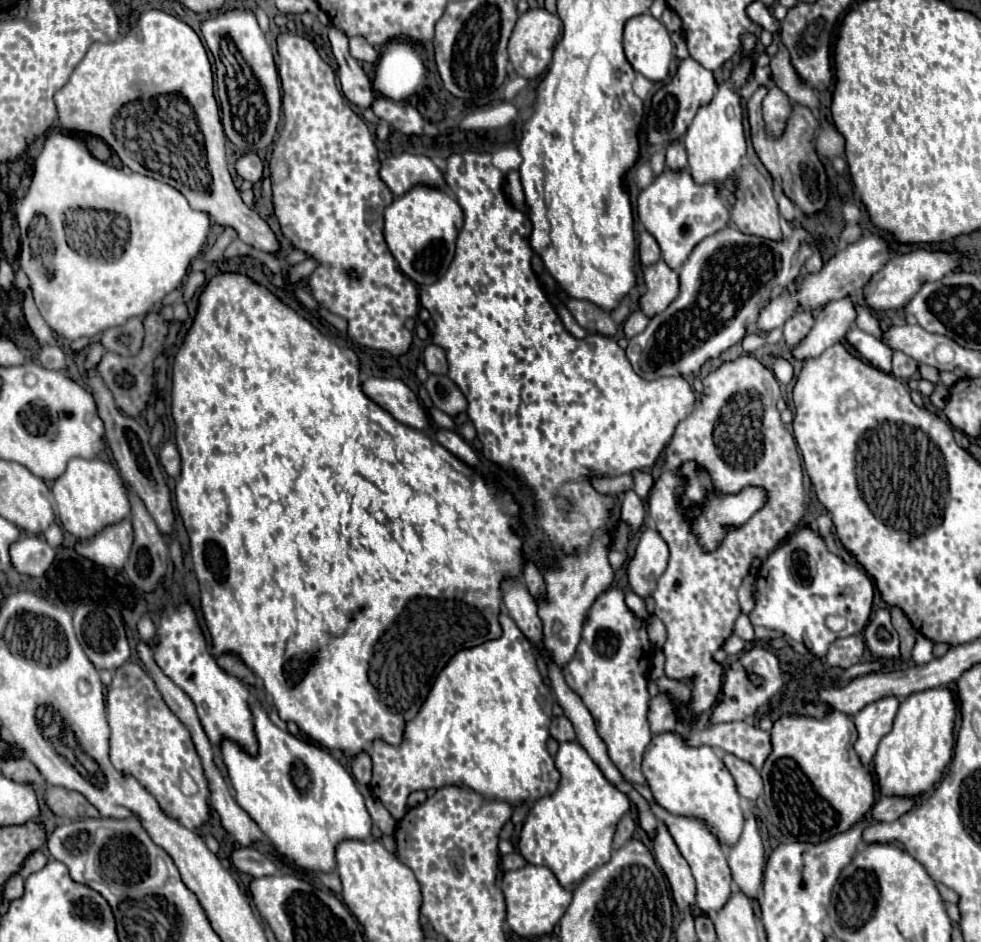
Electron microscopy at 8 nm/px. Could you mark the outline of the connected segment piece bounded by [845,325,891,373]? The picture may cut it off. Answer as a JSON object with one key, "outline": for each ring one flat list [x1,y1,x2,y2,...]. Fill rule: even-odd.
{"outline":[[853,325,845,335,845,343,849,343,875,369,891,373,891,347,877,341,873,335,867,335]]}

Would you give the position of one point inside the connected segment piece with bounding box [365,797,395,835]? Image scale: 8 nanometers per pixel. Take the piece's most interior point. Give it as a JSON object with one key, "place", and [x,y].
{"place":[381,817]}

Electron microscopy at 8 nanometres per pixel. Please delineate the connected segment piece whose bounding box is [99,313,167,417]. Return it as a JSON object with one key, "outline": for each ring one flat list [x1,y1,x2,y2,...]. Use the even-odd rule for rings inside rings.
{"outline":[[151,313,149,315,149,335,147,335,139,355,123,357,123,355,115,355,113,351,107,351,99,363,99,373,101,373,103,381,107,383,107,387,111,389,117,407,131,417,137,417,149,403,149,397,153,393,153,361,163,349,165,335,167,335,167,323,163,321,163,317,159,313]]}

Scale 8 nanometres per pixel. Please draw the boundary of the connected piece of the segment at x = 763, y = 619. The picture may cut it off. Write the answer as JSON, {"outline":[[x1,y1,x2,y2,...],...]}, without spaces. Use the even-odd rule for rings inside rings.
{"outline":[[803,525,801,529,797,529,797,533,791,533,785,539,785,543,781,543,765,559,765,563,759,569,759,577,765,583,757,583,755,609,749,613,751,623,785,633,789,639,807,645,807,649,817,657,823,657,827,653,827,647,829,647,831,641,835,641,837,637,849,637,849,635,859,633,869,621,871,607,873,607,873,597,875,597,875,585,873,585,871,577,861,567,849,567,839,555,831,553,827,549,825,539,815,529,811,529,811,525],[831,615,843,617,847,621,845,629,831,631,825,623,825,619,831,617]]}

